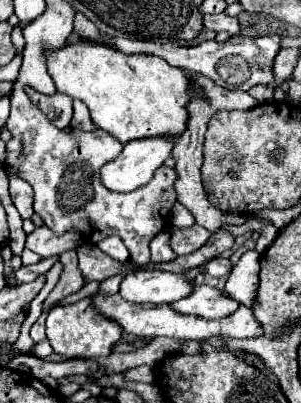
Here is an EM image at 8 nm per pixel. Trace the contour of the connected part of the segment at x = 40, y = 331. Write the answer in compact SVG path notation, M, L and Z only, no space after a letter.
M47 309L47 311L43 311L43 313L41 313L41 317L39 317L39 319L33 323L33 327L31 327L31 339L33 339L35 343L39 343L39 341L43 341L43 339L45 339L45 329L43 329L43 323L45 323L47 313L49 313L49 309Z

